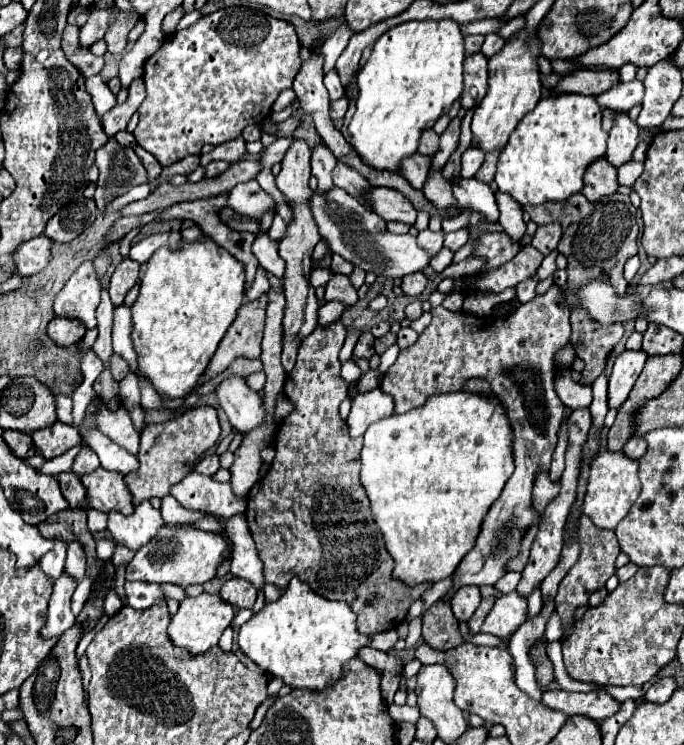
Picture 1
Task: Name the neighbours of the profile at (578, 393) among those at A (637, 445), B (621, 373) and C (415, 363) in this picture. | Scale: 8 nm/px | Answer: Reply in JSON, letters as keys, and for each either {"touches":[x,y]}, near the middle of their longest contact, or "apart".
{"A":"apart","B":"apart","C":{"touches":[554,389]}}

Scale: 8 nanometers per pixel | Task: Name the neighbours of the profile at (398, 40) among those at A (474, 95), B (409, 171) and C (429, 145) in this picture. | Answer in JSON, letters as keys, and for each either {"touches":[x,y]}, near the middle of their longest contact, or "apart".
{"A":{"touches":[463,77]},"B":{"touches":[404,158]},"C":{"touches":[420,136]}}

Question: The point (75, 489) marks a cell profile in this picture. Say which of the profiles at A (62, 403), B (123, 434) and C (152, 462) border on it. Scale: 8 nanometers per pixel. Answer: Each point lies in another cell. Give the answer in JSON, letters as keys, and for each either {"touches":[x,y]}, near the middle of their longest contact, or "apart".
{"A":"apart","B":"apart","C":"apart"}

